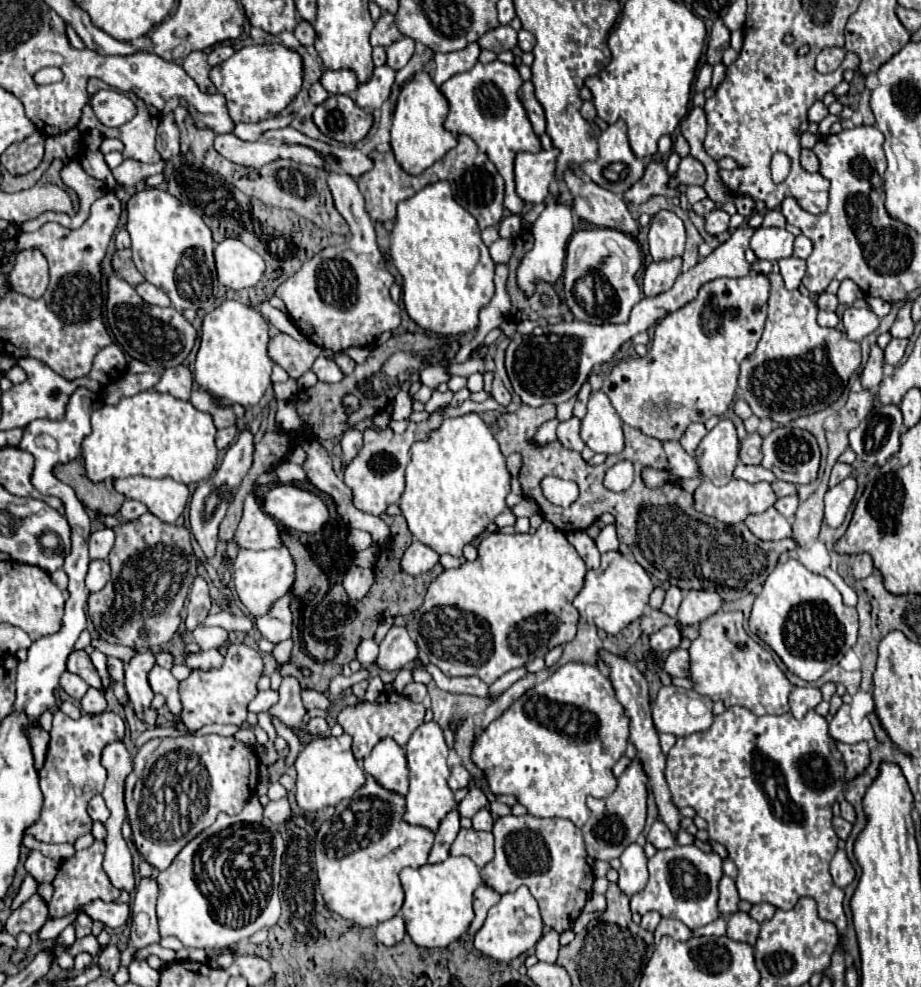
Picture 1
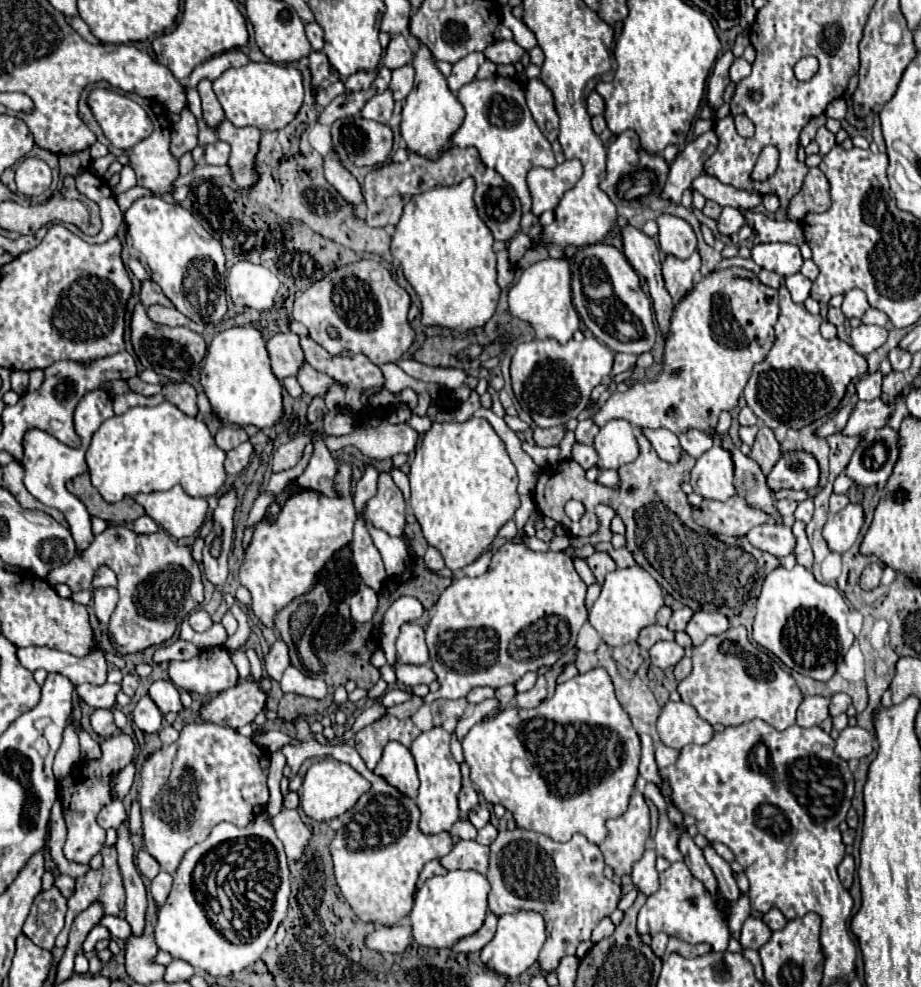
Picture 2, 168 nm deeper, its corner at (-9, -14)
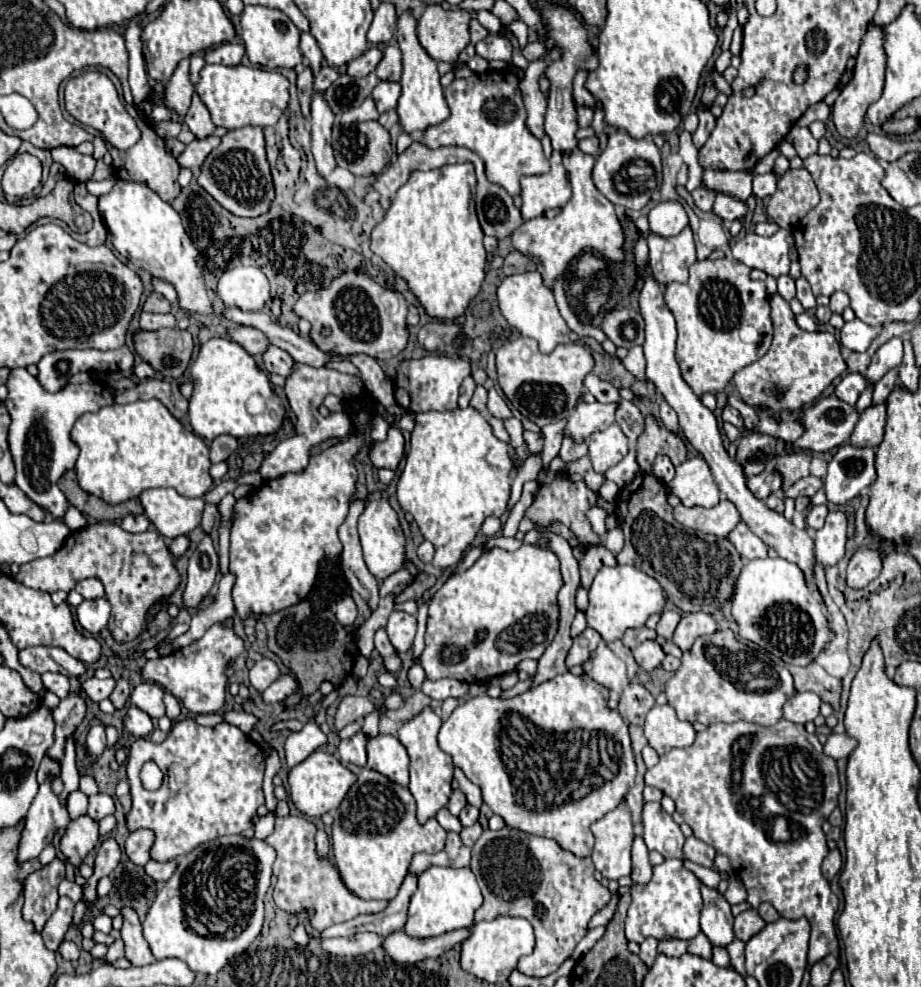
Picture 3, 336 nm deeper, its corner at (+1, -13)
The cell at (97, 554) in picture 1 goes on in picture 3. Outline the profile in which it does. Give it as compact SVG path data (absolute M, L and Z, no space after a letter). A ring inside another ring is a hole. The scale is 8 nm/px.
M84 579L76 585L76 591L84 597L84 599L100 599L104 597L104 587L98 579Z

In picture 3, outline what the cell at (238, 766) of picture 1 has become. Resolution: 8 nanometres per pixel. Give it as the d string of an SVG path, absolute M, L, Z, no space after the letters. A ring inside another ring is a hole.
M184 719L172 727L168 739L160 745L148 739L136 739L130 747L126 769L132 795L132 809L126 815L126 823L130 831L148 827L156 833L156 843L150 851L156 861L186 855L220 835L254 829L252 817L264 803L264 751L230 723L202 727L192 719ZM150 759L166 771L158 791L146 791L140 781L140 769Z

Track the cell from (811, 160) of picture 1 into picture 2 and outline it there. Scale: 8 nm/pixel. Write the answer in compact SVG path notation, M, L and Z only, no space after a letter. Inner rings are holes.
M810 168L802 190L788 206L788 218L800 222L808 212L826 212L830 208L830 184L820 168Z

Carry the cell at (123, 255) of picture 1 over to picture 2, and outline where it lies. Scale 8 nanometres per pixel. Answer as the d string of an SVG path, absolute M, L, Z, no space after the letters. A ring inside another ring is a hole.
M144 280L142 286L140 286L140 300L142 304L148 308L152 304L162 304L162 306L168 306L170 300L166 296L160 298L160 288L152 282L152 280Z

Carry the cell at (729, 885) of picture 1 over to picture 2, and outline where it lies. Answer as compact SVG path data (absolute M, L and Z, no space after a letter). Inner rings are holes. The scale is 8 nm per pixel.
M706 846L702 852L704 852L704 858L706 858L708 866L712 868L712 872L714 872L716 880L718 880L718 886L720 886L724 898L726 898L730 904L734 904L734 902L738 900L738 896L740 896L740 890L738 890L738 886L736 886L736 880L734 880L734 874L732 874L728 862L722 860L722 858L714 852L712 846Z

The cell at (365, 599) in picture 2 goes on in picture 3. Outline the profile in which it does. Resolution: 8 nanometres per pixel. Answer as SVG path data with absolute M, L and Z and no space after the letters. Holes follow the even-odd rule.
M344 597L338 601L336 605L336 619L340 625L344 627L350 627L354 625L354 619L356 619L356 605L352 601L352 597Z

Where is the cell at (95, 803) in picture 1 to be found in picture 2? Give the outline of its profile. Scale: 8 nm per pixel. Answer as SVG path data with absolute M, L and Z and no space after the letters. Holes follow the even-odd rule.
M112 800L112 804L104 806L98 814L98 824L108 830L108 828L118 828L126 820L126 810L120 800Z

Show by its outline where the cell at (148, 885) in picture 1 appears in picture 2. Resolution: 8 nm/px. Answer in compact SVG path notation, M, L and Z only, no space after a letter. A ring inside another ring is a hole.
M160 872L154 880L152 880L152 886L150 886L150 892L152 892L152 898L156 902L156 910L160 910L168 898L168 892L172 888L172 876L168 872Z

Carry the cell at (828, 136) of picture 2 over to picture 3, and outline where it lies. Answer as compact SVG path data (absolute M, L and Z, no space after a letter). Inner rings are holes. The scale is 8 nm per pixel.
M794 125L790 129L790 133L786 135L786 141L794 145L798 157L802 157L802 159L806 159L806 157L810 157L810 155L814 155L818 151L818 141L812 137L808 127Z

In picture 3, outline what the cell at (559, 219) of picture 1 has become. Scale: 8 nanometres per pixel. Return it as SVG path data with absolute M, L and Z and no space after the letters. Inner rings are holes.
M522 273L506 277L498 287L498 303L504 319L516 327L524 337L532 337L538 341L542 353L554 351L562 343L570 343L570 329L562 319L552 291L542 283L540 273Z

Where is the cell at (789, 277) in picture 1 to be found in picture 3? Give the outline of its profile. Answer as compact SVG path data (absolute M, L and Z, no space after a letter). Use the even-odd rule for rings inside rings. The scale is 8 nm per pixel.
M782 275L778 279L778 293L786 299L786 301L792 301L796 297L796 287L794 287L794 279L790 279L788 275Z

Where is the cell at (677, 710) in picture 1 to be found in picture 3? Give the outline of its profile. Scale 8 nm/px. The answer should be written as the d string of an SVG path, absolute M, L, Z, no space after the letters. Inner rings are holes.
M654 705L646 715L644 735L650 747L654 747L658 755L664 755L674 747L692 745L696 731L690 723L682 723L670 705Z

